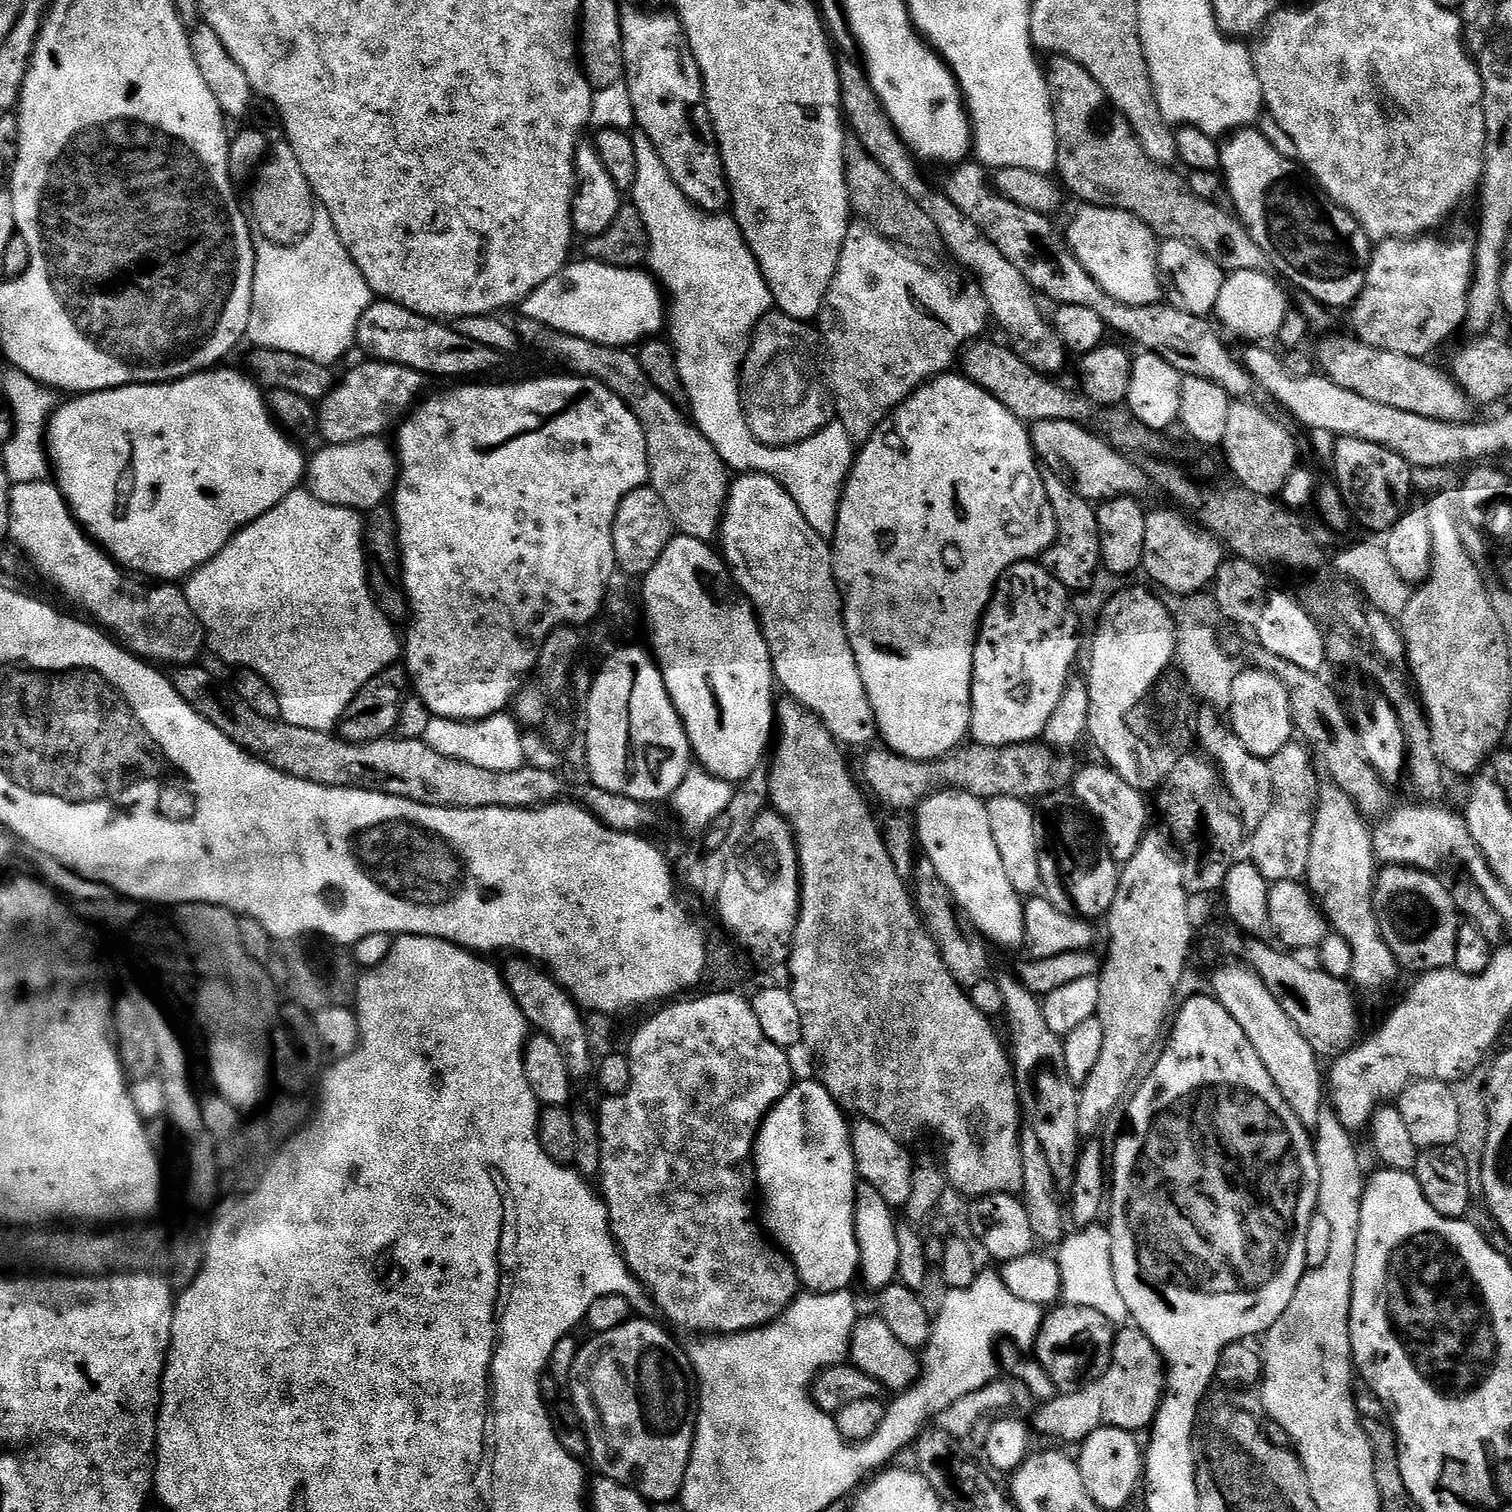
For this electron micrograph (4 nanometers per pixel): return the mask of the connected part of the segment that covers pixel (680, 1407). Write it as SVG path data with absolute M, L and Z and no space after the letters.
M652 1318L630 1319L618 1326L618 1330L593 1335L593 1340L581 1347L572 1371L570 1400L586 1426L590 1460L600 1467L601 1477L633 1488L649 1502L675 1501L683 1490L692 1444L696 1440L700 1383L687 1351L676 1345L663 1323L655 1324L648 1319Z

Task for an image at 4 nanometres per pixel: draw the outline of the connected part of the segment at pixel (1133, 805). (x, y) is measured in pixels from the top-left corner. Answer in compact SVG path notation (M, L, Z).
M1098 762L1093 768L1077 775L1070 785L1071 791L1080 799L1092 814L1093 820L1100 825L1101 833L1116 863L1123 866L1140 849L1148 824L1148 804L1138 790L1124 782L1114 769Z

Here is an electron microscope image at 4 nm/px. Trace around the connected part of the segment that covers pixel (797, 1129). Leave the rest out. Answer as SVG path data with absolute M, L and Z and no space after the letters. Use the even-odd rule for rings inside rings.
M815 1079L812 1080L804 1080L801 1084L800 1081L793 1083L792 1089L788 1091L776 1104L776 1107L768 1113L768 1116L764 1120L764 1125L760 1128L760 1133L756 1135L754 1163L756 1166L758 1196L762 1201L762 1224L766 1229L767 1235L771 1237L777 1245L783 1246L786 1249L787 1255L792 1261L792 1265L796 1267L796 1272L800 1275L801 1285L803 1285L807 1291L843 1292L849 1287L848 1283L850 1283L852 1279L857 1279L860 1270L860 1247L858 1246L858 1238L856 1237L858 1173L856 1170L854 1150L852 1149L852 1129L850 1127L850 1120L847 1120L849 1117L846 1115L845 1109L836 1103L836 1099L827 1092L823 1084L817 1082Z

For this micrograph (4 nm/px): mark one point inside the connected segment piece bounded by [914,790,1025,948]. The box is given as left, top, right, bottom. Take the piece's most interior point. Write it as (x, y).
(952, 827)

